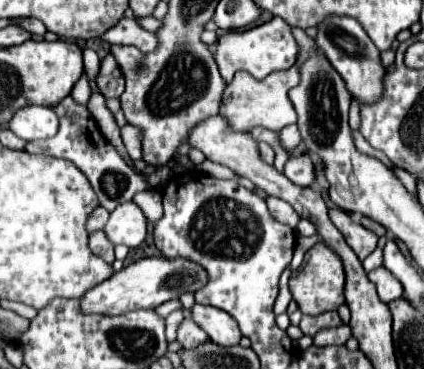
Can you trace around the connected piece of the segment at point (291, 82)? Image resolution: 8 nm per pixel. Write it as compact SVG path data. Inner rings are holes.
M293 28L293 36L295 36L295 40L297 40L297 44L301 48L301 54L299 54L295 66L291 66L289 70L271 72L263 80L257 80L257 78L253 78L247 72L237 72L235 78L223 90L219 116L227 120L227 124L229 124L229 128L233 132L251 132L255 126L261 126L261 128L279 132L281 128L297 122L297 116L293 112L293 104L291 104L287 92L293 86L297 86L297 80L299 80L299 64L301 64L301 60L305 60L307 52L313 50L315 44L313 44L313 38L309 38L305 34L305 30L301 30L301 28Z

